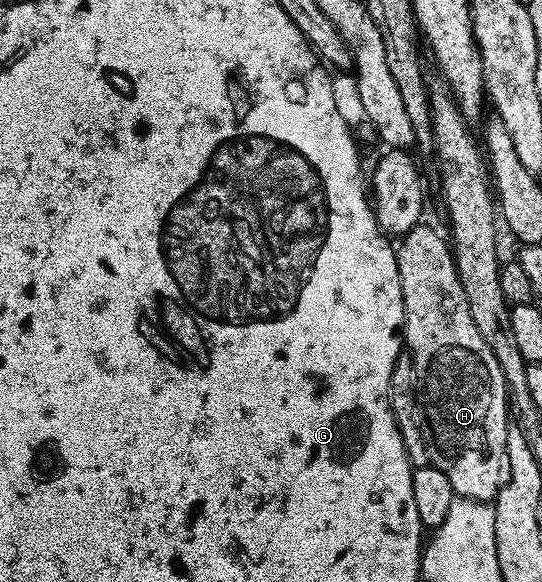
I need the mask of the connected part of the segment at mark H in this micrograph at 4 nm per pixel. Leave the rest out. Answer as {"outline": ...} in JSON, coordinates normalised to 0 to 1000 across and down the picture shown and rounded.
{"outline":[[[769,387],[764,393],[756,393],[736,412],[734,423],[729,426],[731,454],[734,455],[734,476],[742,490],[742,517],[745,519],[745,558],[742,564],[742,589],[760,612],[756,622],[760,625],[760,641],[764,646],[764,677],[780,718],[786,725],[780,729],[782,751],[786,754],[786,778],[795,801],[815,806],[815,813],[823,813],[823,821],[834,835],[836,852],[851,857],[880,857],[884,864],[897,864],[913,859],[915,851],[923,844],[923,833],[934,821],[934,744],[941,732],[941,680],[937,677],[937,660],[930,655],[930,643],[919,627],[919,613],[911,613],[911,607],[904,600],[904,593],[897,593],[897,586],[889,586],[889,572],[882,572],[882,558],[875,558],[875,545],[867,545],[867,524],[860,517],[860,503],[852,497],[852,483],[841,467],[841,452],[834,445],[834,426],[828,412],[819,411],[797,390],[782,390],[784,387]]]}

